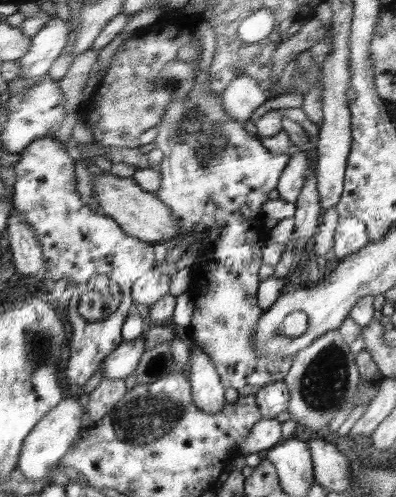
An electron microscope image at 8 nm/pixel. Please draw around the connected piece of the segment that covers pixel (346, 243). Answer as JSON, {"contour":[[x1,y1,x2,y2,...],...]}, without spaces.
{"contour":[[346,217,340,220,335,229,332,251,336,254,336,260,346,259,368,245,368,242,365,223,354,217]]}

